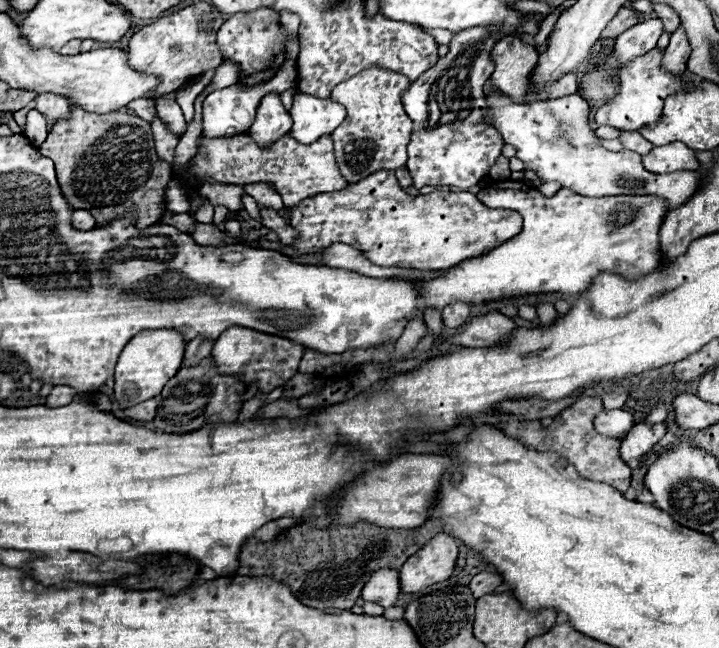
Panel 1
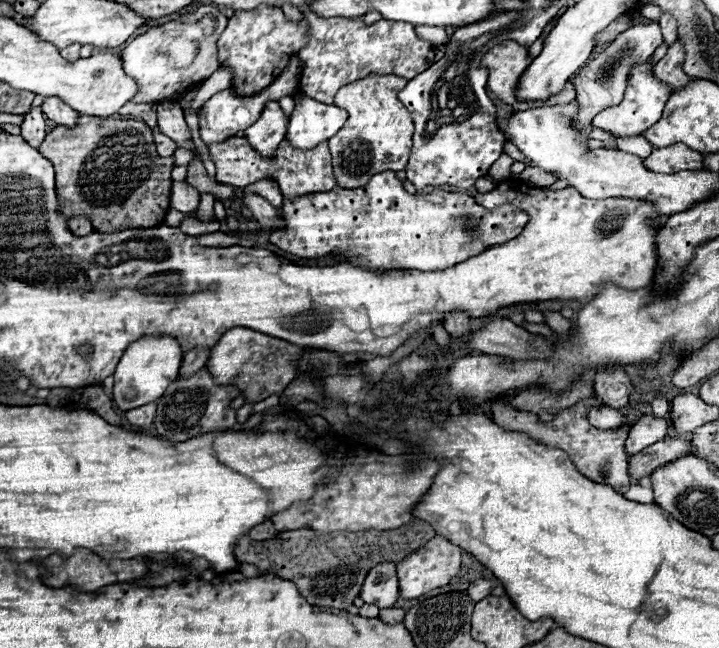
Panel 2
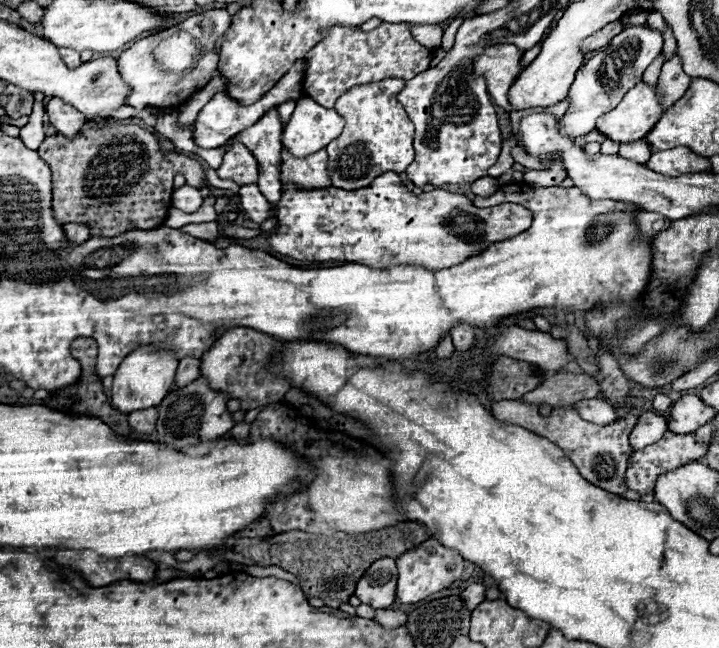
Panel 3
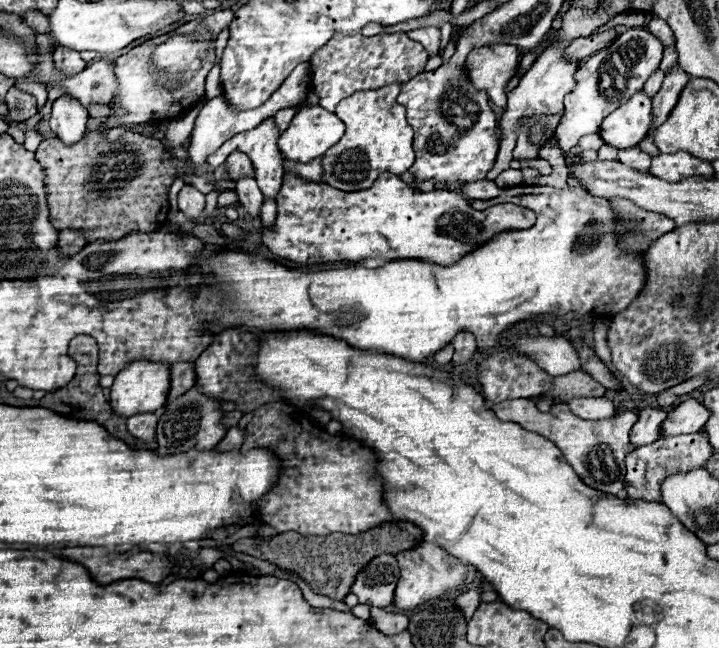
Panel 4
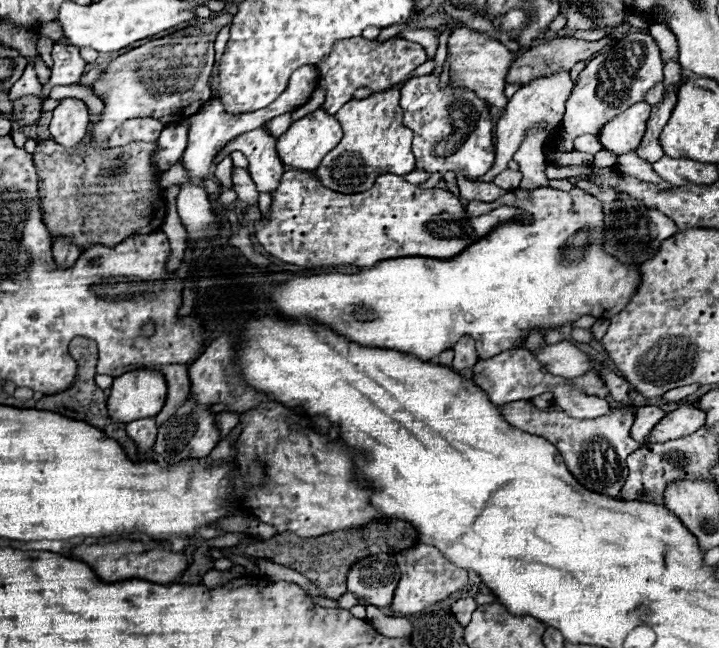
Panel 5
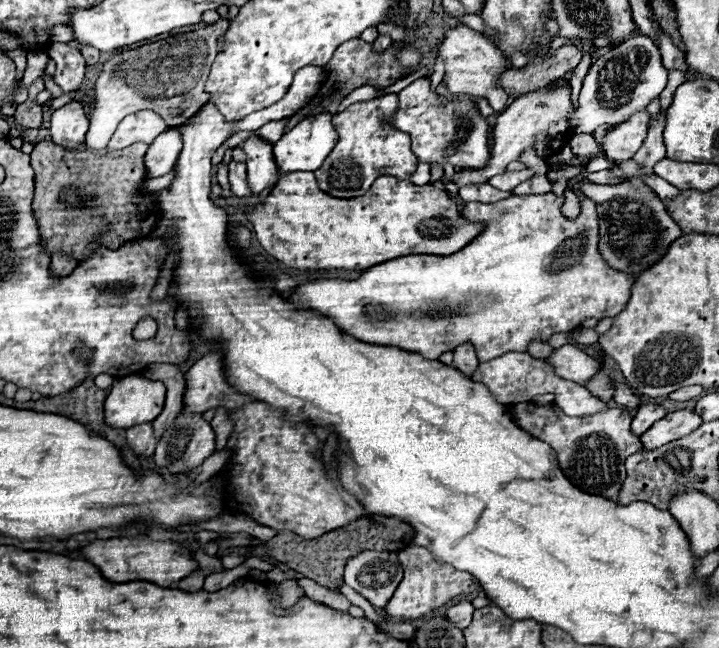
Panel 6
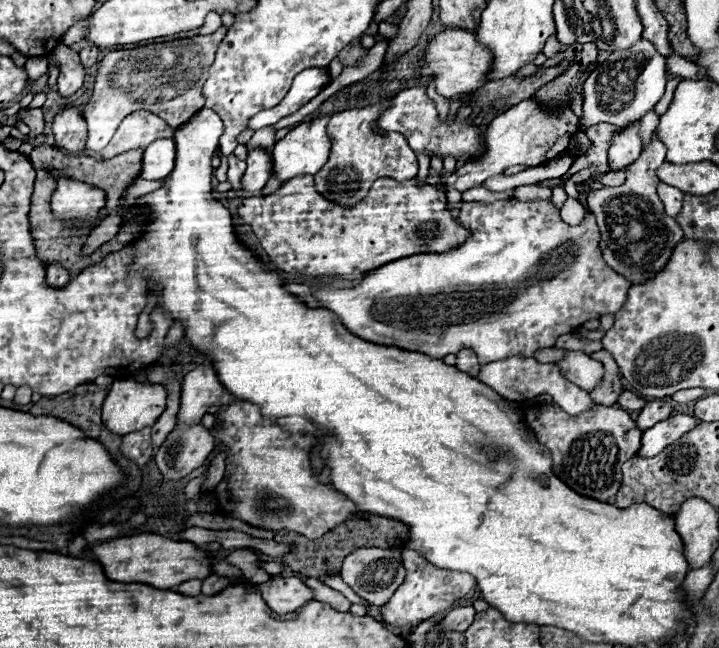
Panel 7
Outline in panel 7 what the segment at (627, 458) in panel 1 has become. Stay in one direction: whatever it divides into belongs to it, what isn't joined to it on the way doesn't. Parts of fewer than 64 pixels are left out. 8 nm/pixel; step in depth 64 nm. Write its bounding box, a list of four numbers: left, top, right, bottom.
[636,400,672,430]

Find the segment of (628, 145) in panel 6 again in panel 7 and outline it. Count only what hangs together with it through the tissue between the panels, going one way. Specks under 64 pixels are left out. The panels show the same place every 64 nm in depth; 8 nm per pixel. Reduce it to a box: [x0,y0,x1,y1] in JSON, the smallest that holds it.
[608,120,642,170]

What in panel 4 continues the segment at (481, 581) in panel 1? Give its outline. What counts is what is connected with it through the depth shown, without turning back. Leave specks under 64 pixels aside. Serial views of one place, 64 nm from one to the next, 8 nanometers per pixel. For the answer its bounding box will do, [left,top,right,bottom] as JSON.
[456,590,480,618]

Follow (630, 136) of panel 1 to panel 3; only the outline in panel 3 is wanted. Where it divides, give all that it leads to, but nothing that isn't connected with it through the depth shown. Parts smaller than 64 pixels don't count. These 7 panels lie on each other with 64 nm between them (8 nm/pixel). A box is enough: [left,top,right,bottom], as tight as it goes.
[620,140,652,164]

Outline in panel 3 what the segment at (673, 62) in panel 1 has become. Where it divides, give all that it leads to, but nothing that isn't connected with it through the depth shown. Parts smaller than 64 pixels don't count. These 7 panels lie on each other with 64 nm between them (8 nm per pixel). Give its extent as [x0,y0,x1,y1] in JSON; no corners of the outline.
[658,54,690,106]

